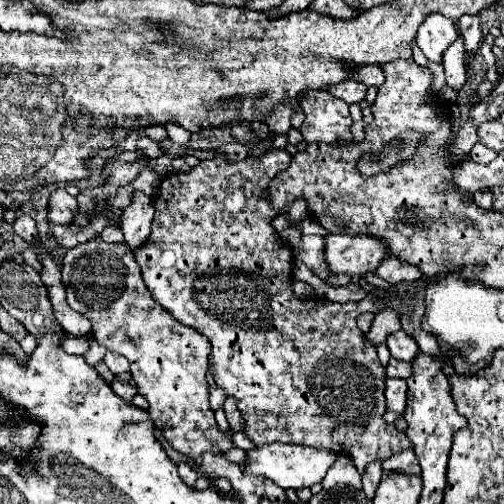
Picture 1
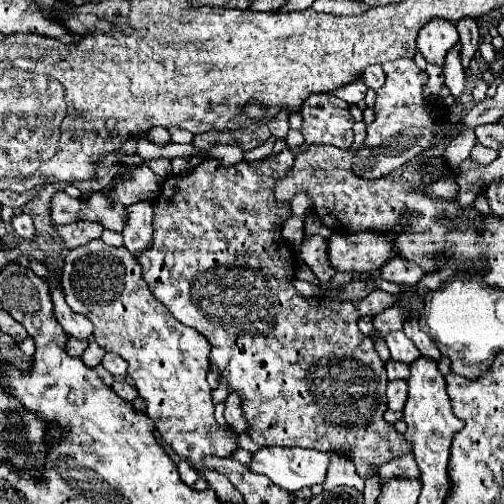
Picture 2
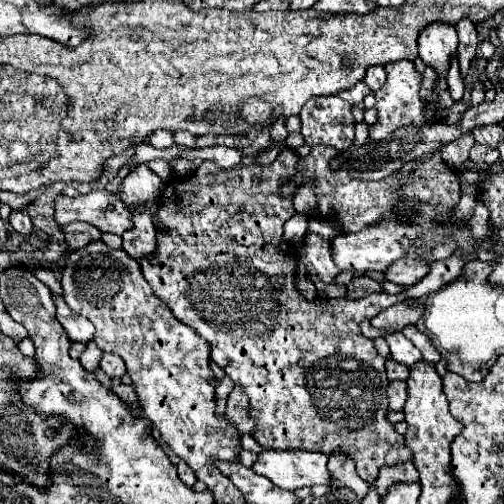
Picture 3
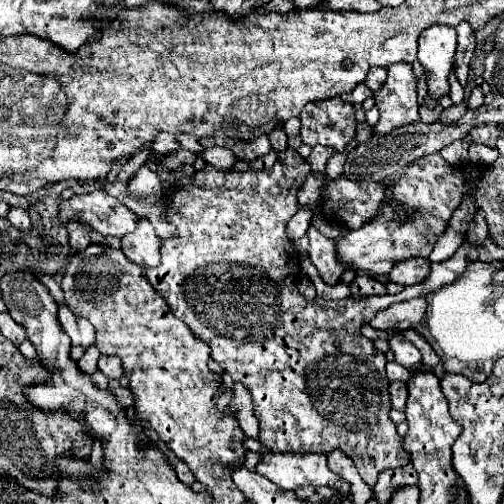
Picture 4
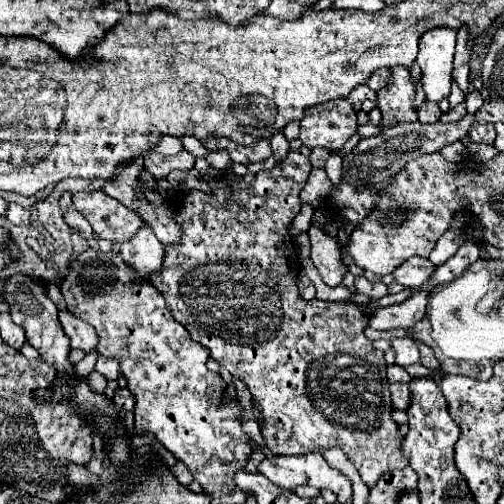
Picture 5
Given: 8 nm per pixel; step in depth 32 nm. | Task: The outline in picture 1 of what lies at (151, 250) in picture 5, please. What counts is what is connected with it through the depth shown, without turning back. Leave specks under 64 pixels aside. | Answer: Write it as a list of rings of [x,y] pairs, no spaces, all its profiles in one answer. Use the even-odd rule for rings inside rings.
[[[142,192],[132,196],[132,204],[124,208],[122,216],[122,232],[124,232],[124,244],[134,252],[142,244],[148,242],[150,236],[150,224],[154,218],[154,206],[152,198],[144,196]]]

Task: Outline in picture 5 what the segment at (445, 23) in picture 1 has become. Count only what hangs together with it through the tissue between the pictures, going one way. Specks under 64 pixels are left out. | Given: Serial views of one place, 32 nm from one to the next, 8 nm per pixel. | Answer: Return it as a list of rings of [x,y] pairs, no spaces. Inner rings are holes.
[[[434,28],[420,38],[420,52],[416,62],[422,70],[422,90],[430,102],[440,102],[450,96],[454,46],[456,32],[448,28]]]

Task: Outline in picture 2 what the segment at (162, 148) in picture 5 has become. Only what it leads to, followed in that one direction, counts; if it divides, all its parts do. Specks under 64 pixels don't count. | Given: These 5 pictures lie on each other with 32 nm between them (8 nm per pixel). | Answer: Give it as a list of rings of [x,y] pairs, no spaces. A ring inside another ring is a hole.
[[[152,128],[146,138],[148,138],[152,144],[158,144],[158,146],[166,146],[166,144],[172,142],[170,132],[168,132],[166,128]]]

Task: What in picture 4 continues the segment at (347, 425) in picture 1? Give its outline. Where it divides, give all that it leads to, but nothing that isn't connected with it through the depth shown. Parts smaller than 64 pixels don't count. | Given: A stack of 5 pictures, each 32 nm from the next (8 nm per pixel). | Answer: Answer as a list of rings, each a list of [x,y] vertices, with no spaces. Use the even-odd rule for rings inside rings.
[[[288,148],[282,154],[282,158],[274,164],[272,170],[258,170],[258,172],[252,172],[252,170],[246,170],[246,172],[226,170],[226,172],[222,172],[222,170],[216,170],[214,166],[206,166],[204,170],[196,172],[198,184],[186,186],[186,188],[170,188],[168,194],[166,194],[166,198],[168,198],[168,220],[172,224],[176,224],[178,236],[162,242],[162,264],[158,268],[146,268],[144,276],[156,290],[160,290],[160,294],[168,302],[170,310],[174,312],[174,316],[182,318],[184,324],[188,328],[192,328],[192,334],[210,346],[210,350],[212,350],[210,356],[236,382],[242,382],[248,388],[248,392],[252,394],[252,400],[254,400],[254,414],[260,420],[260,442],[262,442],[262,446],[266,446],[270,452],[322,452],[322,454],[340,448],[348,458],[354,460],[362,480],[372,488],[376,484],[380,472],[384,472],[388,468],[402,468],[402,466],[406,466],[408,464],[408,454],[402,448],[402,436],[396,432],[396,424],[388,416],[388,412],[390,412],[390,394],[388,394],[390,382],[388,382],[386,370],[384,370],[386,358],[384,358],[384,354],[380,350],[374,348],[372,340],[368,340],[368,338],[364,338],[360,334],[360,328],[370,320],[370,316],[376,316],[378,310],[384,310],[384,308],[392,306],[394,302],[404,302],[404,300],[416,298],[420,294],[428,294],[430,290],[440,288],[440,286],[452,282],[454,278],[458,278],[466,270],[466,266],[470,262],[478,260],[478,250],[476,250],[476,246],[472,242],[464,242],[456,250],[456,254],[452,258],[448,258],[446,262],[440,262],[440,264],[432,264],[432,274],[430,274],[426,284],[408,286],[400,294],[394,294],[394,296],[390,296],[390,294],[368,296],[366,300],[352,300],[352,298],[348,298],[348,300],[324,300],[324,298],[306,300],[298,292],[298,288],[296,288],[296,280],[298,280],[298,274],[300,274],[300,256],[294,250],[292,242],[286,238],[286,224],[298,212],[298,198],[296,198],[296,194],[302,188],[308,172],[310,172],[308,160],[302,158],[296,150]]]

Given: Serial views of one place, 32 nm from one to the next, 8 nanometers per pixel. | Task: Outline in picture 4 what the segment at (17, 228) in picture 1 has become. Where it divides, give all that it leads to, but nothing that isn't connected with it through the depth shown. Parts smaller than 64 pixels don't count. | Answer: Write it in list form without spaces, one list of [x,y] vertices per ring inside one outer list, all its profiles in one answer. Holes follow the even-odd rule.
[[[10,208],[8,216],[6,216],[16,228],[28,228],[30,224],[30,216],[28,216],[28,210],[24,208]]]

